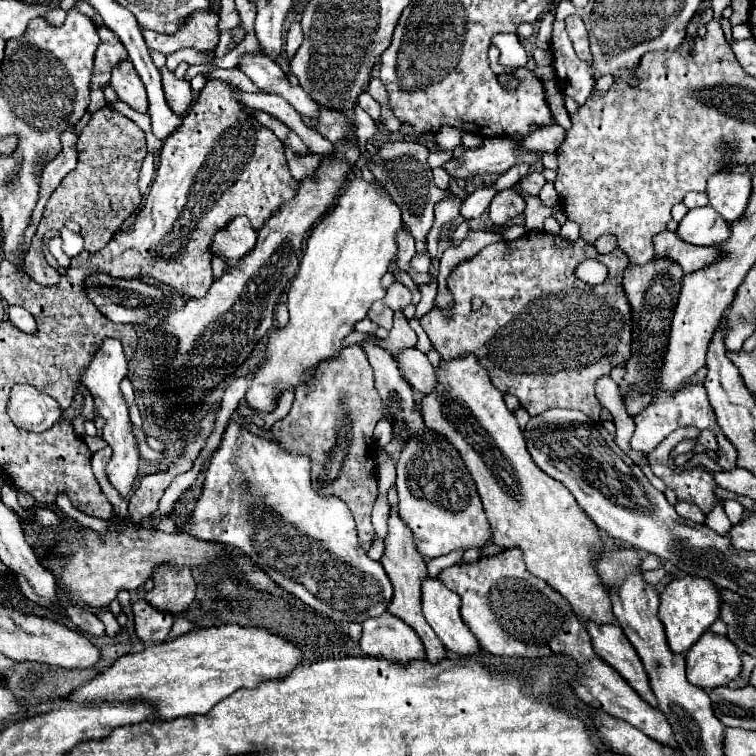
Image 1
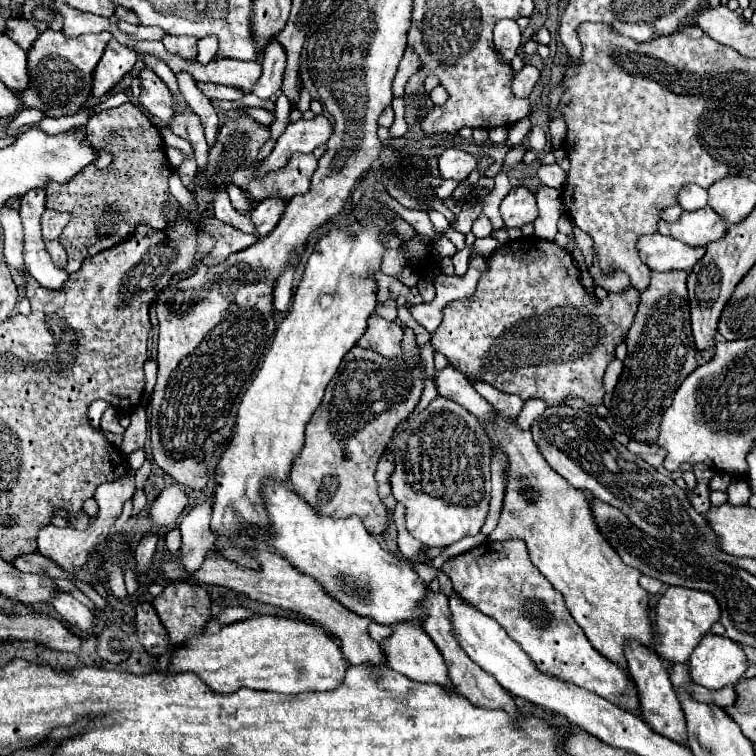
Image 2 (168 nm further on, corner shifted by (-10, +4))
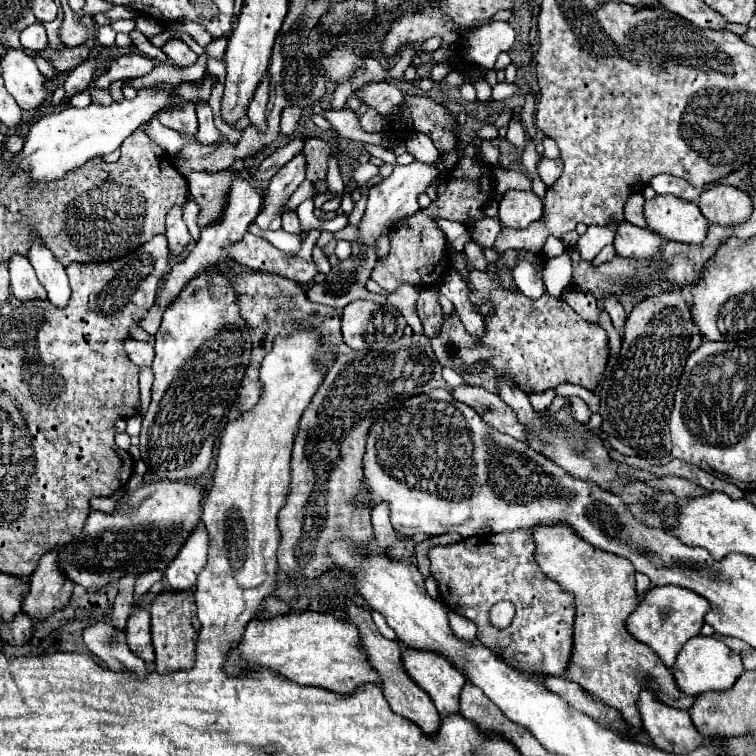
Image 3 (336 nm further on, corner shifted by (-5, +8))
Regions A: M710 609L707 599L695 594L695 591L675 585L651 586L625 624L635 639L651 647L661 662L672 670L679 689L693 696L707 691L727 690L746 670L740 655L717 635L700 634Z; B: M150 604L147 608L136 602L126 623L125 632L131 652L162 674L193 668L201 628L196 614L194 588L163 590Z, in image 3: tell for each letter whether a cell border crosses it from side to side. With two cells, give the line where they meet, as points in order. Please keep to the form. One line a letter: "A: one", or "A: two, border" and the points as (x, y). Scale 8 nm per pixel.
A: two, border (700, 634), (692, 636), (681, 647), (671, 667), (672, 669)
B: two, border (148, 608), (151, 621), (151, 642), (155, 655), (152, 663)

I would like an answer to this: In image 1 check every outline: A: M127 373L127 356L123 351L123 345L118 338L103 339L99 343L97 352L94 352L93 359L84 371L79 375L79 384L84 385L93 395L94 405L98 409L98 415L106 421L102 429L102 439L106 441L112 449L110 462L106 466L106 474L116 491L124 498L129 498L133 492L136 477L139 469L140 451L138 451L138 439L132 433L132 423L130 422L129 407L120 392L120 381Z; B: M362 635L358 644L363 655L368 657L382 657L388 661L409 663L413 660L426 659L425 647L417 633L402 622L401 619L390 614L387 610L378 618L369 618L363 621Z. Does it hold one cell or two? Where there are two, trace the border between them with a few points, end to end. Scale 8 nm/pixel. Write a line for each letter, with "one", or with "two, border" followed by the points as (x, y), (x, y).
A: one
B: one

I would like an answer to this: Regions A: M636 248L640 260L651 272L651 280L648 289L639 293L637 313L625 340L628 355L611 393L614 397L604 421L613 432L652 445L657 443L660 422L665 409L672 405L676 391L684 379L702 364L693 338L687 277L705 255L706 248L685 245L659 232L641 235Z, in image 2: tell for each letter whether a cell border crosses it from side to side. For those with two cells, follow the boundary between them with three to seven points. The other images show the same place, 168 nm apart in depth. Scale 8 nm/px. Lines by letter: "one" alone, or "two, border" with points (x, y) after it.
A: two, border (651, 272), (654, 270), (679, 269), (687, 274)

